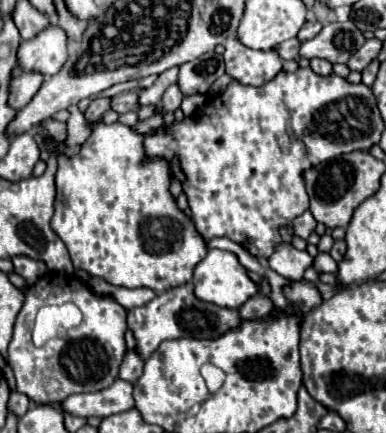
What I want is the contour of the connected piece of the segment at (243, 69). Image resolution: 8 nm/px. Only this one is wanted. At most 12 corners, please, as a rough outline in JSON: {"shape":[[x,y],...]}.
{"shape":[[224,41],[226,73],[262,87],[282,71],[276,51]]}

